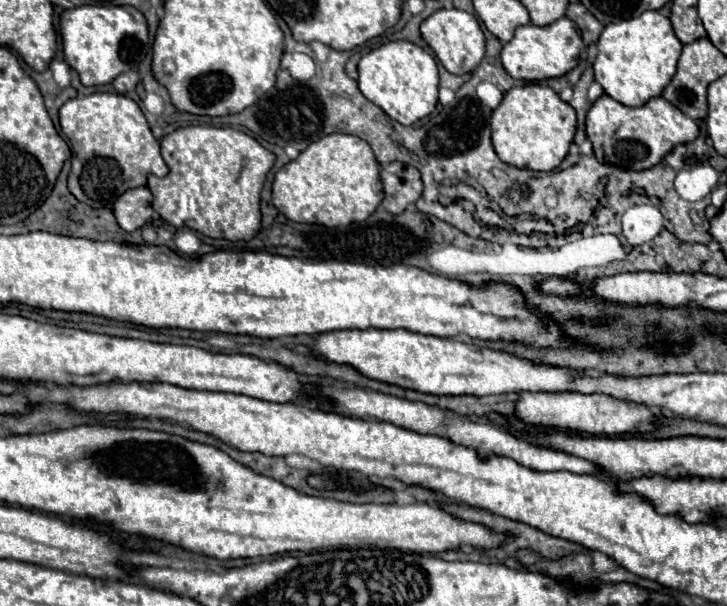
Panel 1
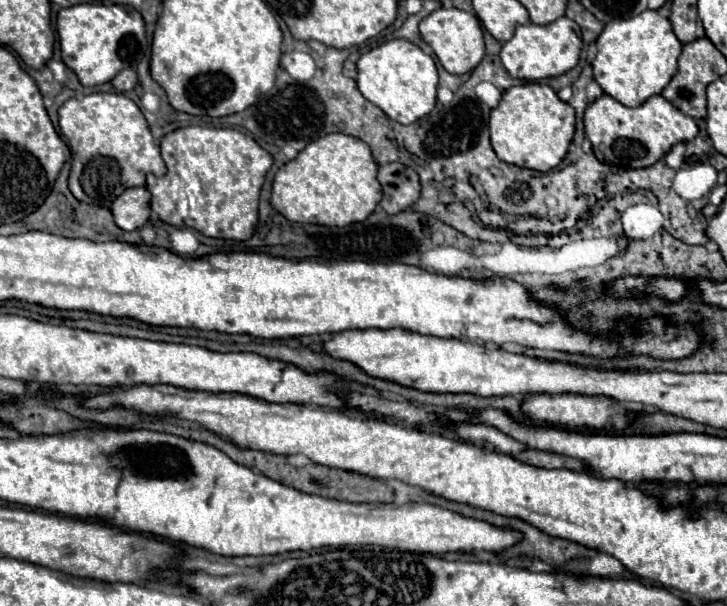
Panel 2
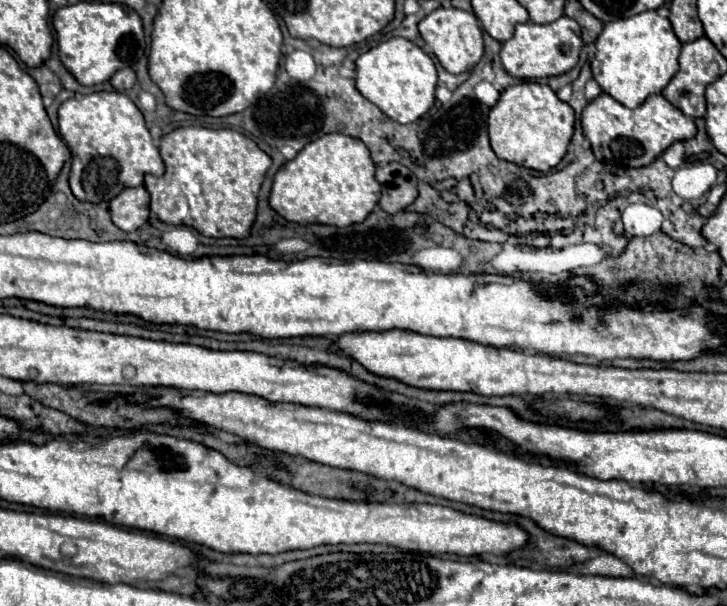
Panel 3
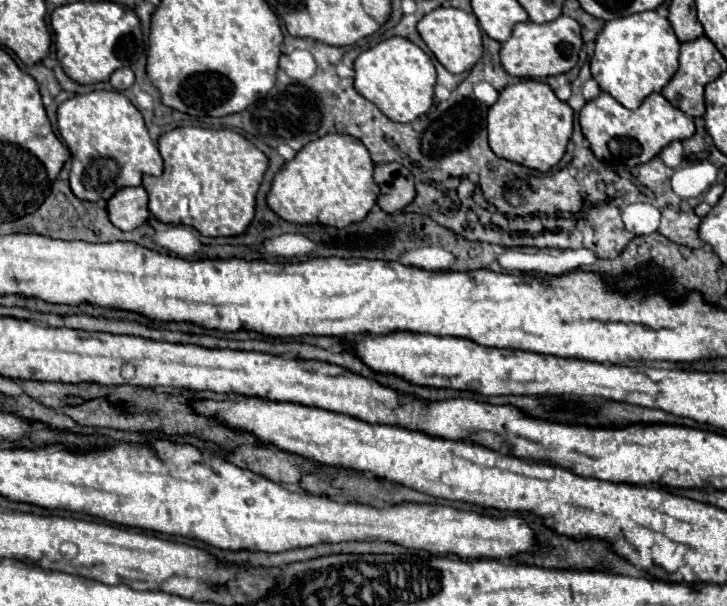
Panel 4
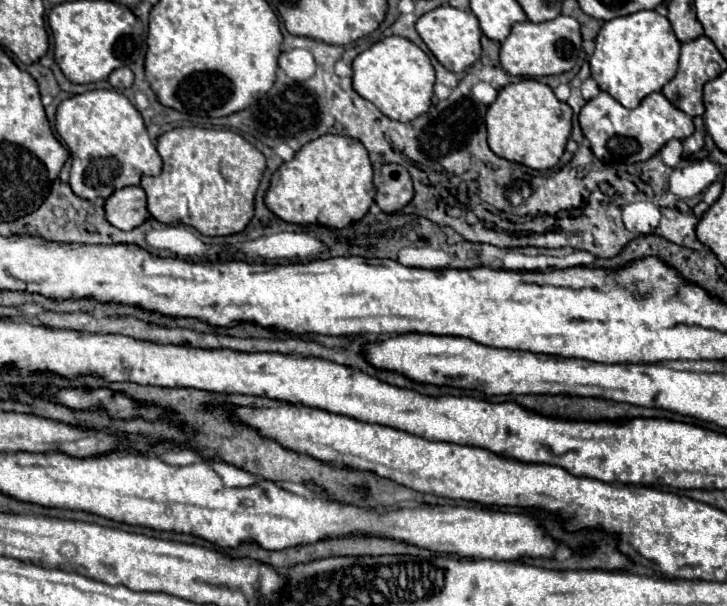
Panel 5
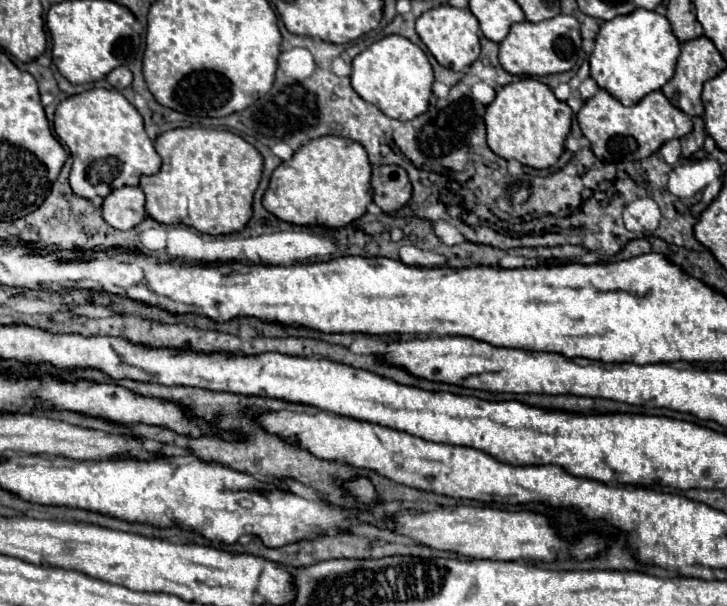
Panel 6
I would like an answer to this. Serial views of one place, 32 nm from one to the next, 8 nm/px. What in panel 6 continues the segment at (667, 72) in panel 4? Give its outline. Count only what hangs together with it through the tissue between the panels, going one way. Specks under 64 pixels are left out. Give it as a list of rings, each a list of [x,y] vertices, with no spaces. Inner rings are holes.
[[[640,8],[632,14],[616,16],[600,26],[600,32],[596,36],[596,46],[594,46],[594,52],[590,56],[590,76],[596,80],[596,84],[602,90],[612,94],[618,102],[622,102],[624,106],[634,106],[646,94],[660,90],[674,76],[678,56],[680,56],[680,42],[676,40],[666,16]]]

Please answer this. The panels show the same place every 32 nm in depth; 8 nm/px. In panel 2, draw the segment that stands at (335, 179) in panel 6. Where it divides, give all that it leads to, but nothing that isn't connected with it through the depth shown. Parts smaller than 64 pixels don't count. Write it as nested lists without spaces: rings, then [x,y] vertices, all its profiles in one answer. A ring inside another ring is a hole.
[[[326,134],[308,144],[294,160],[276,172],[270,202],[292,222],[322,226],[364,222],[382,200],[382,186],[376,180],[376,174],[378,164],[366,142],[348,134]]]

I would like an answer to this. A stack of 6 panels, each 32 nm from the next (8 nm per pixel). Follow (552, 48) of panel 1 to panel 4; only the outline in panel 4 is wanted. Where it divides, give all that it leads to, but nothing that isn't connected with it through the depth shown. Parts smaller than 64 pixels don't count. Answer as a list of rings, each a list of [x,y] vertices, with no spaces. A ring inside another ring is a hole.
[[[560,16],[546,24],[520,22],[514,26],[512,36],[502,44],[500,60],[504,70],[516,78],[546,78],[572,70],[578,62],[578,54],[582,48],[580,24],[570,16]]]

